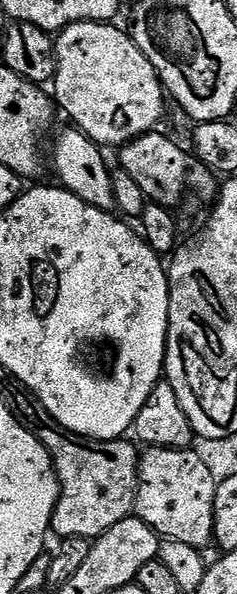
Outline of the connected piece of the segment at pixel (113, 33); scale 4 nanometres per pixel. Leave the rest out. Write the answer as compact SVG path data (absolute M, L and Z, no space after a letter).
M74 23L58 32L55 39L57 69L53 80L53 99L72 119L74 126L92 141L104 148L118 149L124 143L138 139L141 135L154 132L163 115L165 92L159 82L159 74L153 69L149 57L141 53L126 30L111 23Z

